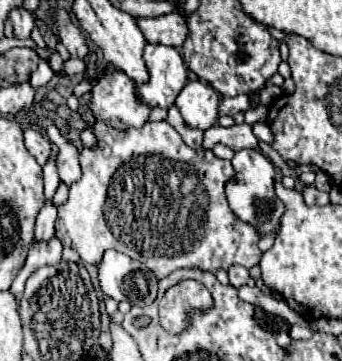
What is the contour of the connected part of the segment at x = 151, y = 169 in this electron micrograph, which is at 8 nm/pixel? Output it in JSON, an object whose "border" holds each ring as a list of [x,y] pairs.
{"border":[[[165,120],[147,122],[143,128],[139,128],[139,130],[131,128],[127,132],[119,132],[119,130],[115,130],[115,128],[111,128],[111,126],[103,124],[103,122],[95,122],[93,132],[99,138],[99,148],[93,148],[93,150],[91,148],[83,148],[81,150],[81,158],[79,160],[81,160],[83,176],[81,176],[81,180],[77,180],[77,182],[73,182],[69,186],[69,198],[67,198],[67,202],[63,206],[59,206],[59,216],[55,220],[55,236],[61,240],[63,246],[73,248],[83,262],[99,264],[103,254],[105,254],[105,250],[113,248],[117,252],[123,252],[123,254],[143,262],[147,268],[151,268],[151,272],[157,278],[163,278],[163,276],[167,276],[167,274],[171,274],[173,270],[179,270],[179,268],[207,268],[209,272],[217,272],[219,268],[229,270],[233,264],[241,264],[245,268],[251,268],[251,266],[259,264],[259,260],[261,260],[261,250],[257,246],[259,234],[255,232],[255,228],[251,228],[251,224],[243,224],[243,222],[235,220],[235,214],[231,212],[231,208],[227,204],[225,184],[233,176],[233,168],[231,168],[229,160],[219,160],[211,150],[203,150],[203,148],[201,150],[193,150],[193,148],[189,148],[181,140],[179,132]]]}

